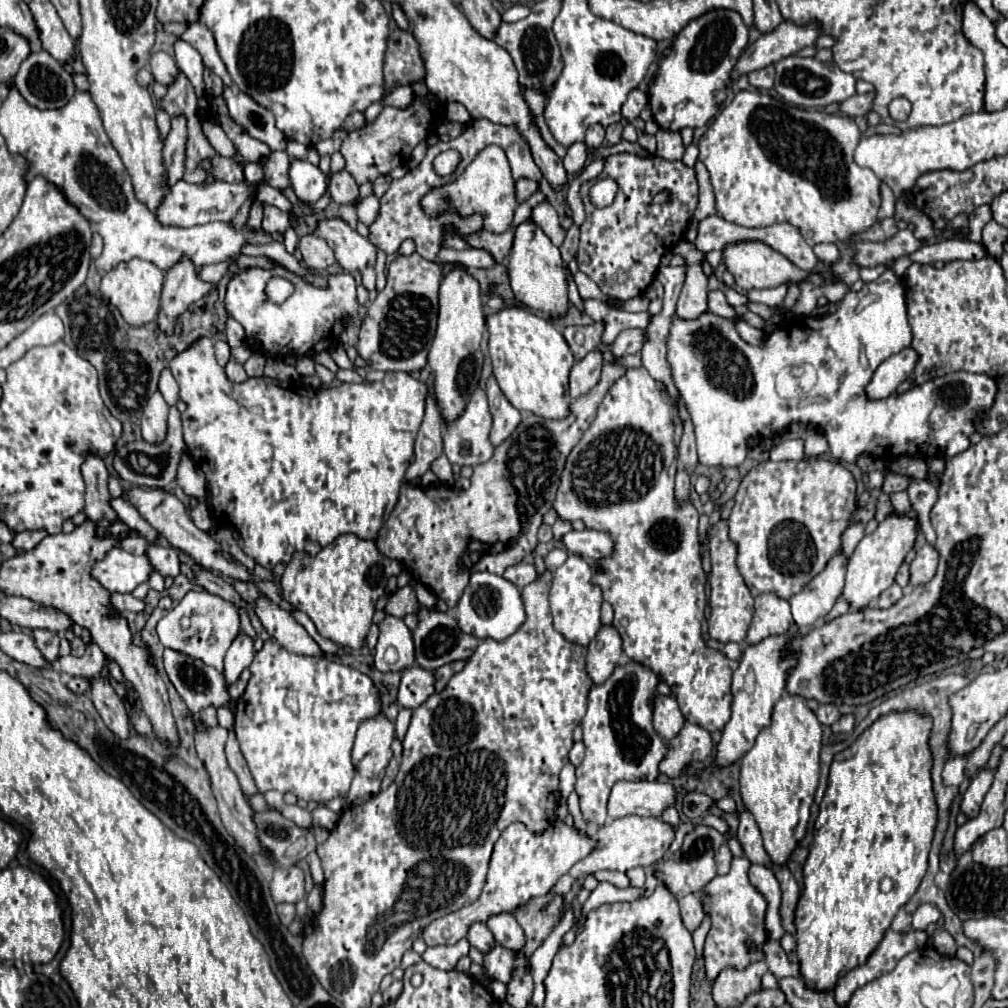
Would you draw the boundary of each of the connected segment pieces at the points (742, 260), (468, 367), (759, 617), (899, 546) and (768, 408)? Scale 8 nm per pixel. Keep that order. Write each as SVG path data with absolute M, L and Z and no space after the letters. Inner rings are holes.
M738 242L738 244L726 246L724 248L724 264L732 272L732 276L736 278L736 286L740 286L744 290L776 288L780 284L800 282L800 280L804 280L808 276L808 272L800 270L786 256L782 256L780 252L772 250L770 246L766 246L762 242Z
M454 264L452 270L440 282L440 312L438 312L438 330L434 336L432 350L428 354L428 368L434 380L434 396L442 408L442 418L454 420L462 414L468 404L470 394L476 390L482 370L482 330L484 314L480 300L480 284L472 278L462 264Z
M760 594L754 608L756 612L746 636L746 644L758 644L768 636L780 636L788 632L792 624L788 600L782 600L776 594Z
M892 512L878 524L878 528L870 536L864 536L860 540L860 544L856 546L856 550L848 562L846 586L842 592L844 598L850 602L852 610L860 610L870 600L876 600L878 594L894 582L894 576L896 576L900 564L904 562L904 554L908 554L912 550L916 536L918 536L918 520L910 518L908 514Z
M884 270L874 282L864 284L858 292L848 292L836 312L822 316L802 316L792 318L790 326L776 328L760 346L750 346L742 342L734 322L716 316L712 312L704 312L696 320L680 320L674 316L672 328L668 334L668 360L672 366L672 378L676 388L680 390L682 402L686 404L696 432L698 442L698 460L706 466L738 466L746 458L746 438L774 438L778 432L784 432L792 422L814 424L824 430L824 436L830 444L830 454L836 460L856 462L860 454L872 454L874 458L884 456L884 460L896 460L900 456L910 458L932 458L924 454L932 454L938 458L950 458L964 452L970 446L970 436L976 432L976 422L984 416L994 404L994 396L998 392L998 384L992 376L970 374L970 372L952 372L940 376L936 380L928 380L918 388L912 388L904 394L890 394L888 398L870 400L866 396L866 386L870 382L870 374L884 362L888 356L900 352L910 346L912 332L906 318L906 298L904 286L894 276L892 270ZM792 364L812 364L818 372L818 382L808 392L806 398L782 400L776 394L776 374Z

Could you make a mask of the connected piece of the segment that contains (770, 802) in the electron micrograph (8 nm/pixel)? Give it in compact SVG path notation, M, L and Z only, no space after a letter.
M784 694L772 712L772 724L760 732L752 750L740 760L740 794L744 806L754 814L764 838L766 854L774 866L786 866L794 848L806 836L810 806L818 786L818 754L822 728L804 698Z

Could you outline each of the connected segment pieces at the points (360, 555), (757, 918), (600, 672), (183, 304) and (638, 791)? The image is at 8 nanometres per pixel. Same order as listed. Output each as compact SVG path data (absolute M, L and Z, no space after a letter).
M344 534L316 556L296 554L286 566L280 586L284 600L308 614L322 638L360 650L372 626L376 600L384 594L388 578L400 574L400 570L402 566L392 558L384 558L372 540Z
M734 858L732 868L724 876L716 876L710 884L702 886L704 912L710 916L710 932L704 942L704 970L706 980L714 982L724 968L744 970L748 964L762 960L762 946L768 940L764 930L766 898L748 880L750 860Z
M602 626L588 646L586 670L594 684L604 684L622 662L622 640L614 626Z
M182 258L178 264L174 264L166 278L162 288L162 310L158 314L158 326L172 334L176 326L176 318L188 310L192 302L202 298L214 284L202 282L196 274L196 268L190 258Z
M626 782L614 784L608 798L608 816L622 818L626 814L658 818L666 806L674 804L674 786L670 782Z

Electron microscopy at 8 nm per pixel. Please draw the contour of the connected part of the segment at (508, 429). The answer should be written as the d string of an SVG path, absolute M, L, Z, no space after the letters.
M494 376L486 380L486 394L488 394L488 406L494 416L494 426L490 432L490 440L494 446L504 442L520 424L520 412L506 400L502 390L498 388Z

